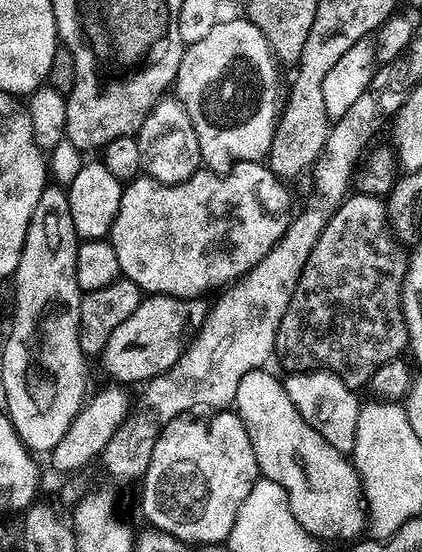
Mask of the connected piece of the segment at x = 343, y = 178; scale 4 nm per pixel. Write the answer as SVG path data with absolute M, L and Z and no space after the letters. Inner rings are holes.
M375 92L359 96L347 113L330 126L327 143L311 170L313 189L301 211L290 220L279 243L244 277L228 286L219 296L195 340L186 346L181 358L167 372L150 380L144 389L145 403L141 411L128 422L126 431L118 430L107 443L99 461L115 477L125 481L144 478L150 465L151 452L157 442L160 426L197 407L221 411L236 402L239 382L248 371L264 368L276 352L279 323L290 306L291 295L298 285L299 275L306 266L312 247L331 217L351 193L353 167L369 140L386 120L377 109Z

